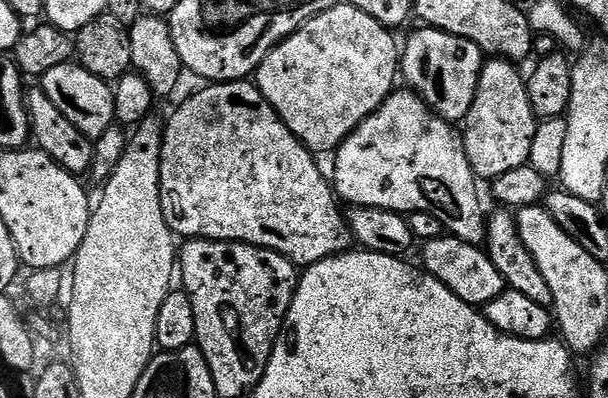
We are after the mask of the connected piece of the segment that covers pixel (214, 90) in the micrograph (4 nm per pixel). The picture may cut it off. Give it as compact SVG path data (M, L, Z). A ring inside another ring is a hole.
M249 80L223 81L210 83L199 93L194 93L174 114L170 122L165 122L164 132L160 137L160 203L164 207L164 219L168 227L179 238L201 239L204 241L239 241L245 245L255 245L261 249L271 249L299 267L309 267L320 263L338 253L349 253L352 249L350 227L346 223L343 206L334 192L333 184L322 174L322 169L317 165L315 154L311 153L297 135L288 128L280 118L277 111L270 106L268 99L258 90L257 84Z

